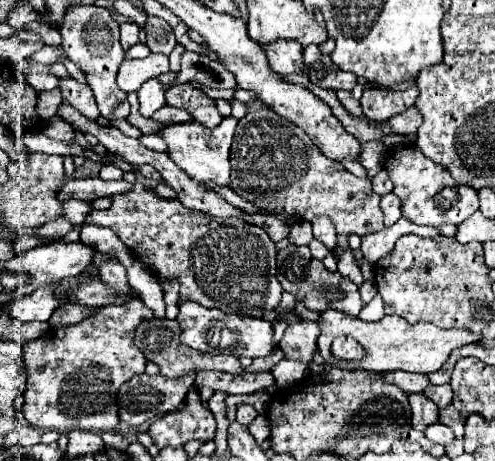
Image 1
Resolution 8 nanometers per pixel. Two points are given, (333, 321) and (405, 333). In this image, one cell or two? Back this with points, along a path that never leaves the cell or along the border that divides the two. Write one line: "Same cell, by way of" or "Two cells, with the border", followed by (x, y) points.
Same cell, by way of (384, 335)

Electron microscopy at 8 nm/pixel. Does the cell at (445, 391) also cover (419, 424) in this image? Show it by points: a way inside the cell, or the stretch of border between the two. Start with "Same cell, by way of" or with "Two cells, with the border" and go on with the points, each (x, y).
Two cells, with the border (424, 393), (424, 395), (426, 397), (429, 397), (429, 400), (432, 400), (440, 409)

